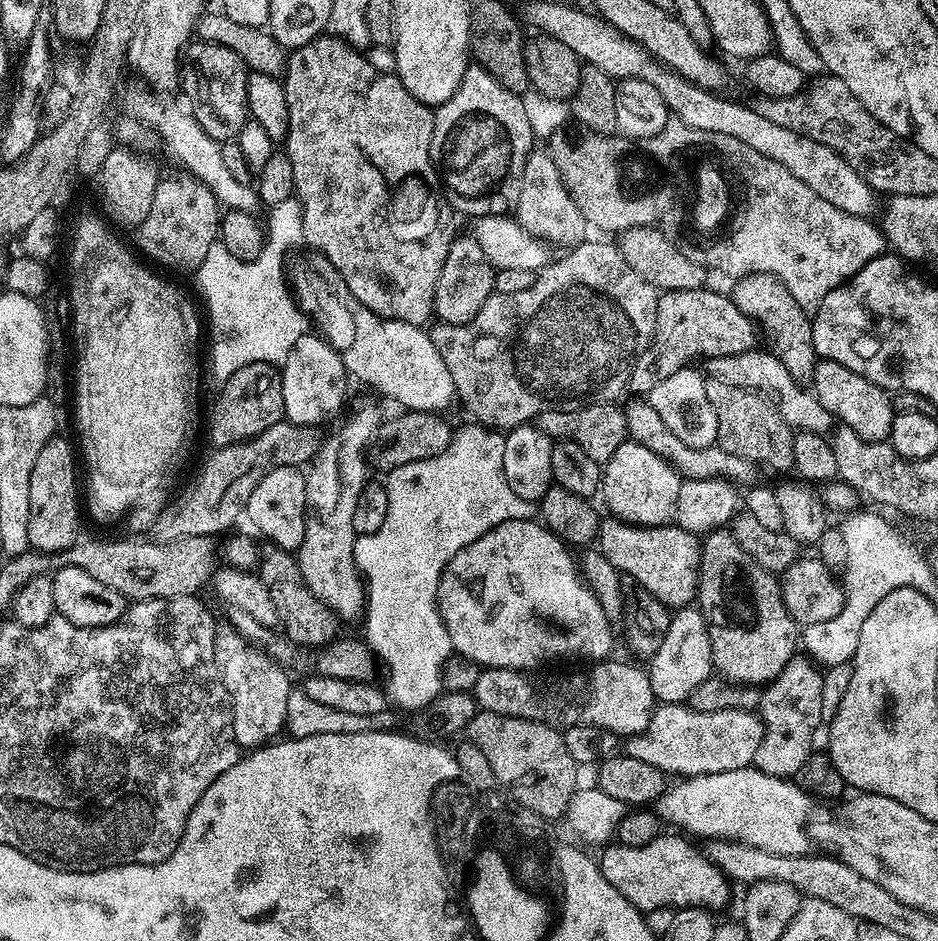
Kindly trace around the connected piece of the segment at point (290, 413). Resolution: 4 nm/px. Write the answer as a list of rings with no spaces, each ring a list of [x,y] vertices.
[[[311,334],[298,336],[282,362],[280,377],[284,415],[291,423],[301,426],[315,426],[314,424],[330,419],[344,394],[346,371],[342,358],[326,339],[316,336]]]

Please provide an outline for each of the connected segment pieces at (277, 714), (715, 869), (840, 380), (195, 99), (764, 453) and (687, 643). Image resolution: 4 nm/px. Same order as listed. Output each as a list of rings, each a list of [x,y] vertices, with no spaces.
[[[221,631],[218,636],[216,646],[216,665],[220,671],[220,677],[224,683],[224,688],[228,692],[228,702],[232,705],[232,725],[234,726],[234,734],[236,742],[244,750],[255,750],[271,741],[285,727],[287,718],[286,706],[287,696],[290,689],[288,676],[283,667],[272,658],[271,655],[259,652],[252,644],[247,644],[243,640],[243,635],[237,634],[235,631]]]
[[[662,834],[650,846],[626,846],[612,842],[598,856],[600,873],[622,898],[626,898],[642,914],[659,908],[724,908],[728,904],[730,881],[724,871],[703,851],[700,852],[683,835]]]
[[[823,358],[817,359],[816,369],[812,375],[811,391],[843,424],[850,426],[852,430],[863,440],[888,440],[892,429],[892,397],[885,389],[874,386],[862,374],[854,374],[854,370],[846,370],[842,362],[834,362]]]
[[[192,42],[182,52],[182,63],[178,72],[182,77],[182,88],[192,103],[191,115],[204,128],[213,140],[223,142],[235,140],[242,126],[249,119],[246,102],[246,78],[249,69],[234,54],[234,50],[226,50],[226,46],[218,46],[207,42]]]
[[[705,379],[706,394],[718,418],[716,444],[738,458],[746,458],[753,466],[765,464],[778,471],[789,471],[794,462],[794,430],[778,414],[778,410],[757,392],[749,392],[725,380]]]
[[[685,606],[671,613],[666,634],[659,637],[660,645],[652,656],[652,665],[647,665],[648,681],[653,697],[660,704],[682,704],[691,692],[713,675],[712,647],[708,624],[704,613],[696,606]]]

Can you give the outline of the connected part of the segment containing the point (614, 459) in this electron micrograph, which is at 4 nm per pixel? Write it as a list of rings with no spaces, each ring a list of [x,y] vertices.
[[[628,438],[603,465],[600,492],[604,496],[605,506],[612,511],[609,513],[615,519],[642,528],[656,528],[672,520],[681,479],[680,473],[667,460]]]

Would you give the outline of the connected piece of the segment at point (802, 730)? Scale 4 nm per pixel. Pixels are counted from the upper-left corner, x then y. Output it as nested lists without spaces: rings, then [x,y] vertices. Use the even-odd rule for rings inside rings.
[[[797,654],[779,678],[763,689],[758,709],[762,735],[754,767],[771,776],[795,777],[798,766],[802,766],[814,751],[812,739],[816,736],[816,727],[825,719],[822,714],[823,681],[821,669],[807,655]]]

